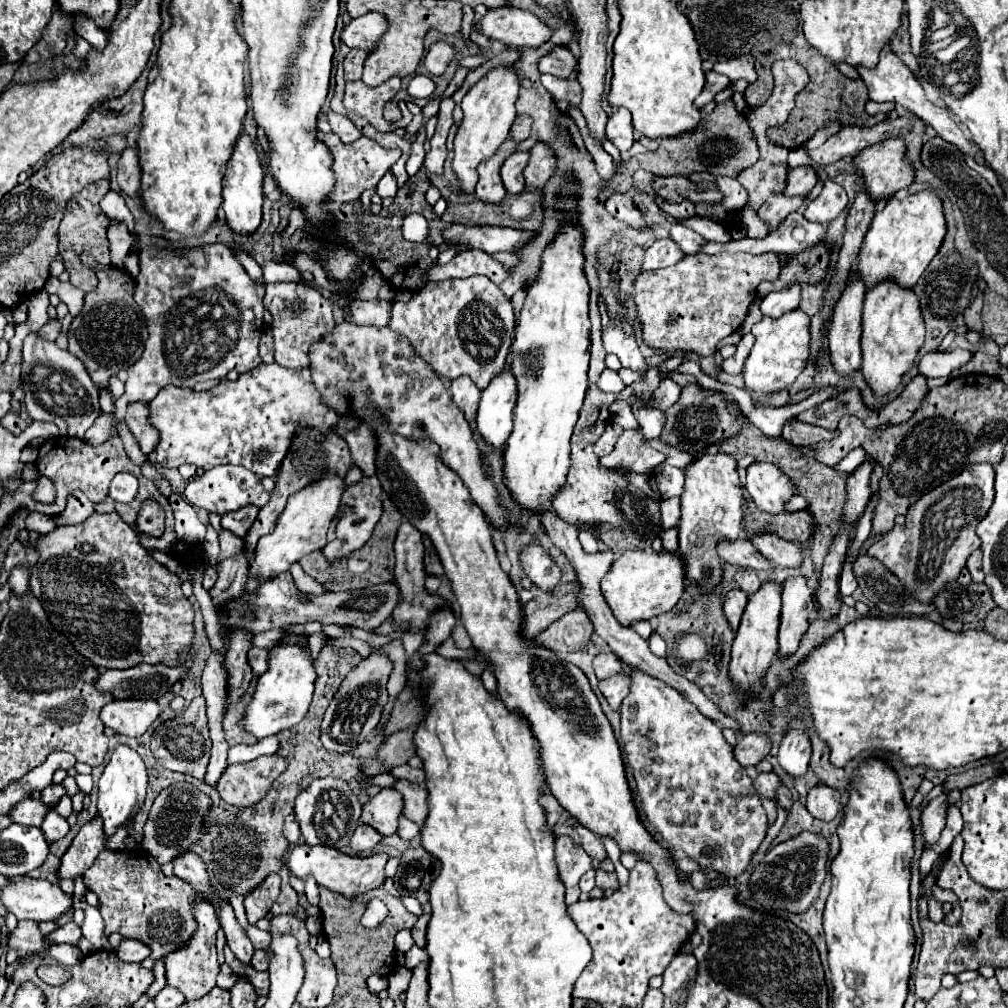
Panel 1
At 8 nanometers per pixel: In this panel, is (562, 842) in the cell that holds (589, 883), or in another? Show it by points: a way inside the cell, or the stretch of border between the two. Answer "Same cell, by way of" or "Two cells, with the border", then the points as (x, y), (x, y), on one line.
Two cells, with the border (582, 896), (578, 885), (579, 880), (581, 879), (581, 876), (583, 876), (585, 872), (588, 872), (592, 867)

